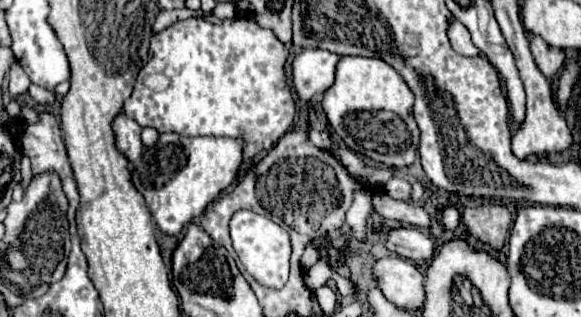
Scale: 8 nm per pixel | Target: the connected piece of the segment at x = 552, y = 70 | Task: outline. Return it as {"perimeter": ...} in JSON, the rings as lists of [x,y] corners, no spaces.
{"perimeter":[[[532,36],[530,50],[534,56],[534,62],[547,79],[550,79],[562,68],[564,64],[564,50],[548,46],[540,36]]]}

